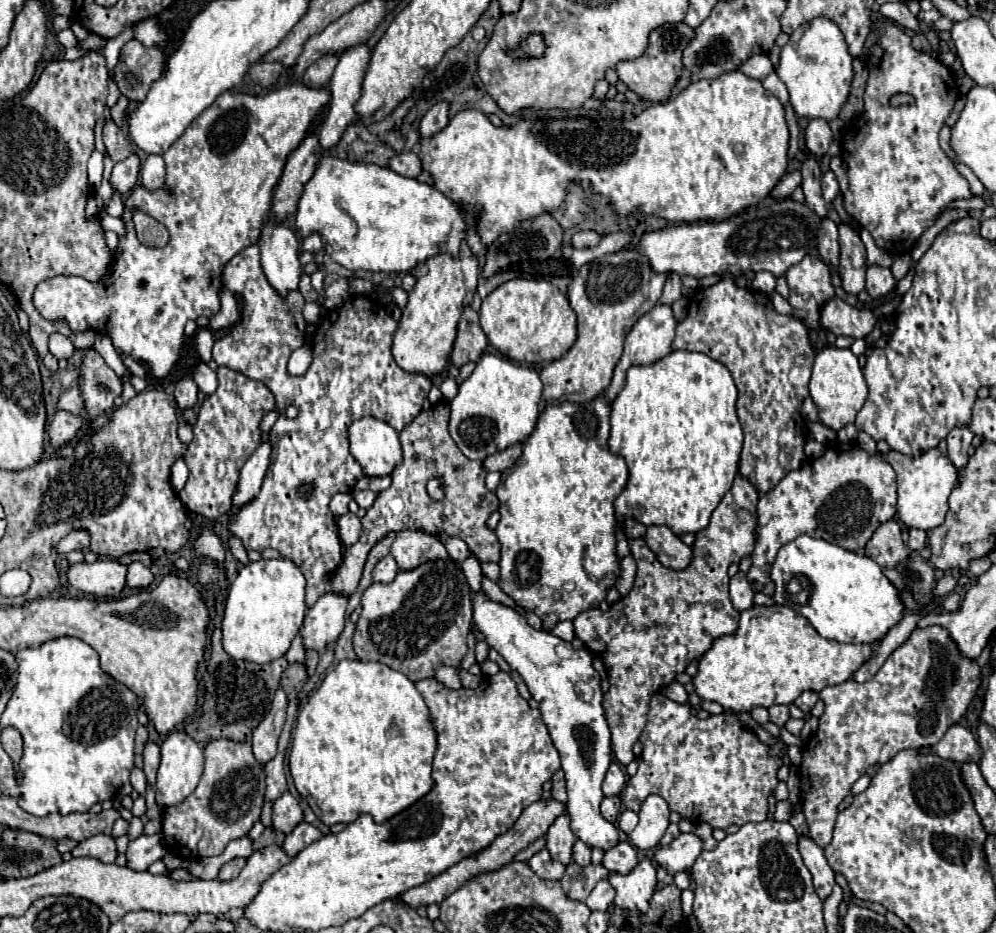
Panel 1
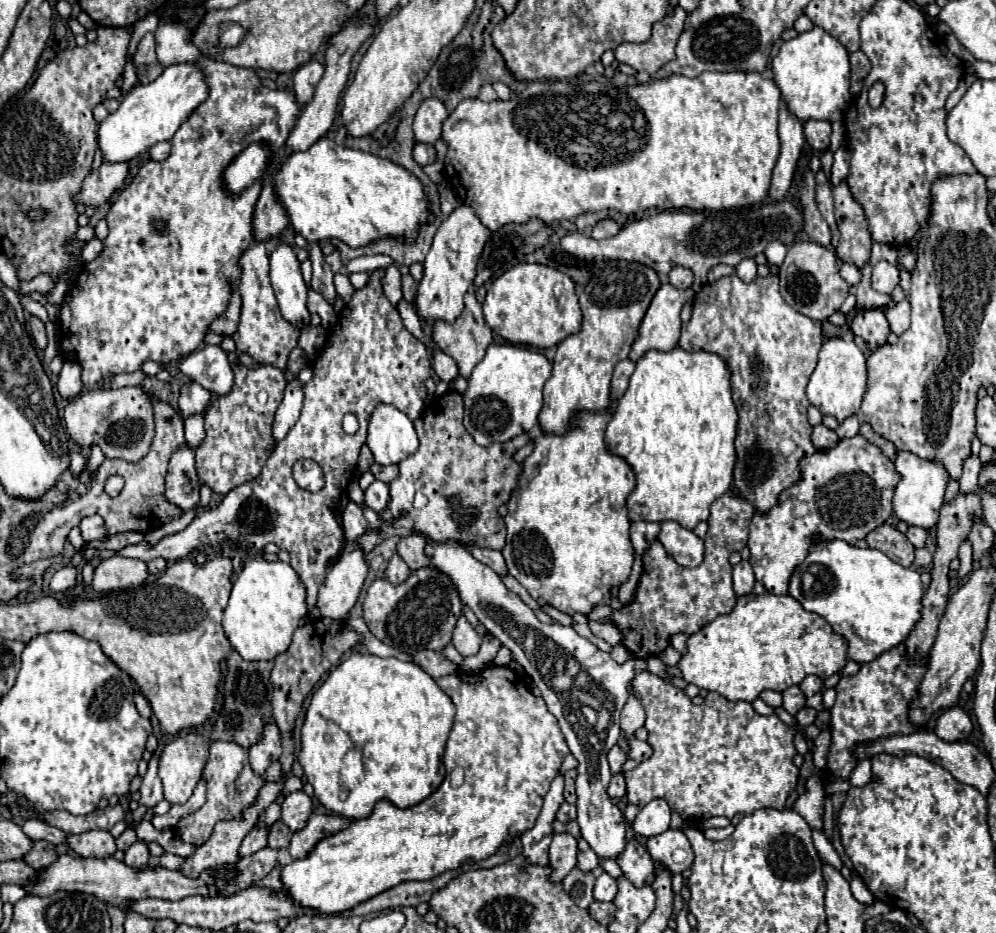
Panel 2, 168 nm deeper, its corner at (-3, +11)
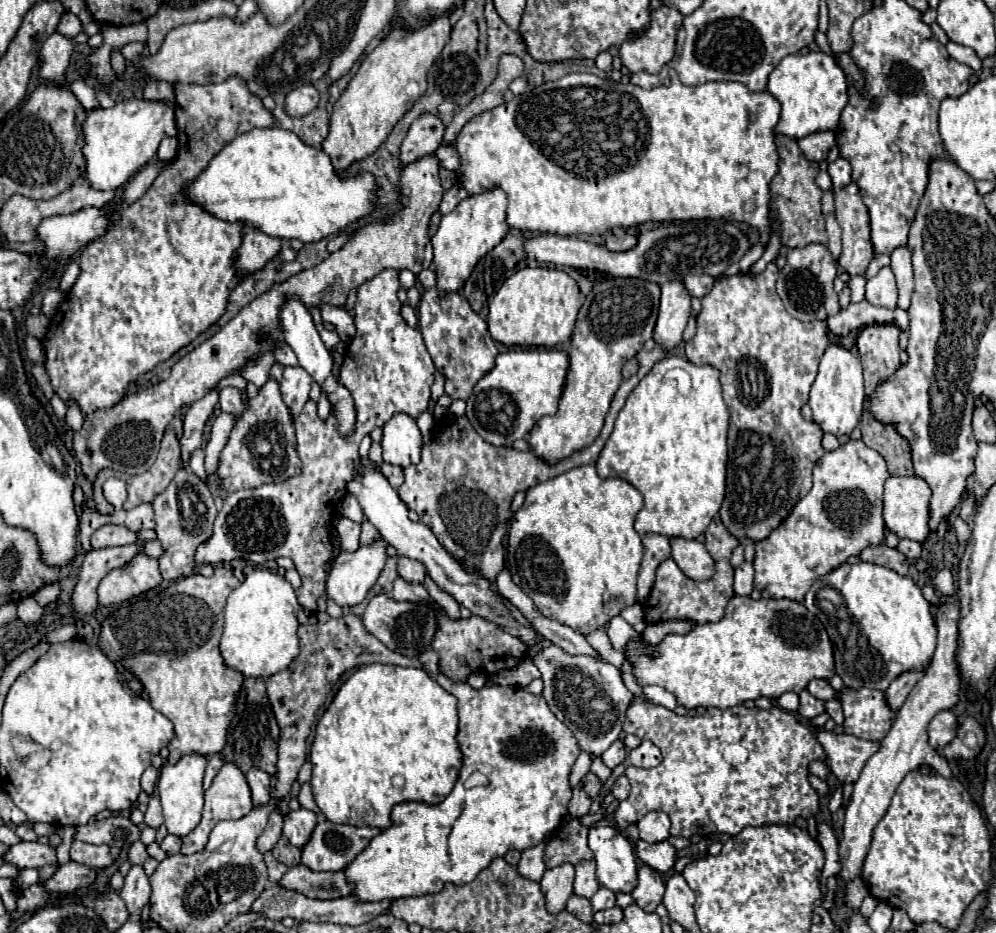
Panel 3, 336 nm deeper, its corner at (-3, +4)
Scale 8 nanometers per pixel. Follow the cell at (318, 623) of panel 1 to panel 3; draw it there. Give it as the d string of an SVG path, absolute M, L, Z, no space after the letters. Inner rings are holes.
M380 537L380 539L372 541L370 545L360 547L360 549L354 551L354 553L342 551L342 553L334 559L332 569L330 569L330 573L328 573L328 581L326 581L326 593L328 593L328 597L334 599L340 607L358 605L358 603L366 597L366 593L374 587L380 571L384 569L386 559L388 559L386 549L388 549L388 541Z

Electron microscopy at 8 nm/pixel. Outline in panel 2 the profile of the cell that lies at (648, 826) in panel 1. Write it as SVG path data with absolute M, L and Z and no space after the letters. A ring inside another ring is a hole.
M654 798L642 810L638 812L636 820L632 822L632 828L640 836L656 836L660 832L666 832L670 828L670 806L664 798Z

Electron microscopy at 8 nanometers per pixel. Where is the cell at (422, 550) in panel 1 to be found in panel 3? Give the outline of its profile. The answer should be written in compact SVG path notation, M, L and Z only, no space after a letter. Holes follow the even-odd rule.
M398 557L398 575L410 583L424 583L426 567L420 561L414 561L408 557Z

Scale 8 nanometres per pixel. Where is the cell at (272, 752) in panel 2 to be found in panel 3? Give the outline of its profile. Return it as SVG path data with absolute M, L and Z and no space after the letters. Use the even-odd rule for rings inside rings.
M252 767L252 771L246 773L250 791L252 791L252 803L254 807L262 807L270 801L270 791L272 791L272 779L270 775L264 775L264 771L260 771L258 767Z

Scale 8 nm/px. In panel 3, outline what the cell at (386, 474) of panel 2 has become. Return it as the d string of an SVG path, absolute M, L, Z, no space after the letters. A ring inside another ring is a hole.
M382 463L380 467L384 471L384 475L388 477L388 481L392 483L394 489L398 489L402 483L404 483L404 473L402 473L402 467L398 465L390 465L390 463Z

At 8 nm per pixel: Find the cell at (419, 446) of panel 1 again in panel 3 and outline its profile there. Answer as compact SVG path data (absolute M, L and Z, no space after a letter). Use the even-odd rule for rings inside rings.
M636 375L622 381L612 401L612 407L606 415L600 437L590 447L574 453L572 457L560 461L558 465L548 465L530 451L494 447L484 439L480 439L480 435L474 431L472 423L466 417L462 419L446 417L434 425L434 433L432 433L434 437L428 445L424 445L420 463L404 467L406 479L400 485L398 495L408 505L408 509L414 509L418 513L420 523L432 529L440 545L454 559L464 561L468 569L474 569L474 573L480 573L480 577L494 583L496 575L504 569L504 535L508 529L508 519L512 517L510 503L514 495L542 481L548 481L556 475L562 475L574 467L594 463L608 435L612 433L616 415L620 407L624 407L624 399L628 397L628 391L632 391L632 387L636 387L638 381L640 379ZM450 457L460 457L464 465L468 465L468 473L464 481L448 481L444 477L444 469Z

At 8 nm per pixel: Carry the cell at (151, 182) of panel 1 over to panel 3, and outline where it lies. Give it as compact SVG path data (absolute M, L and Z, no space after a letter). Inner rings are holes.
M164 137L160 143L160 149L158 149L158 159L170 161L176 157L176 151L178 151L178 139L176 137Z

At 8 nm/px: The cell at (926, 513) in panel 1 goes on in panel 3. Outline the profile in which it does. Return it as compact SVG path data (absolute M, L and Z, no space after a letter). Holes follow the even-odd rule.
M888 477L884 483L884 523L886 527L896 533L900 539L924 541L930 533L928 529L928 503L932 491L928 491L928 483L920 477Z

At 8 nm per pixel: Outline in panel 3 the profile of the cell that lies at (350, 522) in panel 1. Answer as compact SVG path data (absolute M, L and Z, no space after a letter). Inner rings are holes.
M340 517L336 523L336 535L338 535L342 551L356 551L356 547L360 547L360 543L358 543L360 525L358 523L352 523L350 519Z

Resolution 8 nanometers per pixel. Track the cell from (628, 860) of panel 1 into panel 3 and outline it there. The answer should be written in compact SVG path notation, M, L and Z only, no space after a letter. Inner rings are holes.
M642 865L638 871L638 885L636 891L632 891L632 897L640 909L646 913L654 913L656 907L662 903L666 885L662 881L662 875L648 865Z

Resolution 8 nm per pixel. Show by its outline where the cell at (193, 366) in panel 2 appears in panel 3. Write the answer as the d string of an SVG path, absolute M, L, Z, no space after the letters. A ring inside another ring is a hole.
M226 387L220 391L220 409L222 411L240 419L242 413L246 411L246 407L248 407L248 399L244 399L236 387Z

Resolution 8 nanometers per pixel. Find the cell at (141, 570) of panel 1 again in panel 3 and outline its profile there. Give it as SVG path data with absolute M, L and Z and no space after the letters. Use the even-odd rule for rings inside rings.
M180 469L168 489L154 499L154 513L156 513L155 532L162 544L160 555L160 573L164 581L176 581L180 577L188 577L194 573L196 549L206 543L212 535L214 519L216 519L216 505L214 497L206 483L202 483L192 471Z

